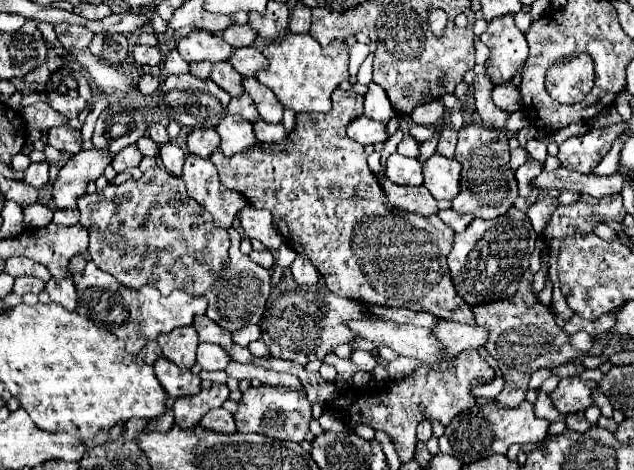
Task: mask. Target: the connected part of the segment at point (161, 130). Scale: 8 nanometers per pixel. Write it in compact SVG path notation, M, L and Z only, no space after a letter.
M149 124L147 136L149 136L153 142L157 142L159 146L163 146L163 144L171 142L171 138L169 138L169 134L167 134L165 126L161 126L161 124Z

